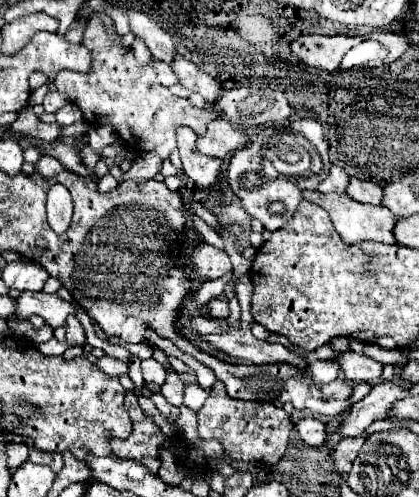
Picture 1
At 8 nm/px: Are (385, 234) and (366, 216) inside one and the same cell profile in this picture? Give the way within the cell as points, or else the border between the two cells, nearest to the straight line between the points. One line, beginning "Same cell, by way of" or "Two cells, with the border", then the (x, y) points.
Same cell, by way of (372, 230)

